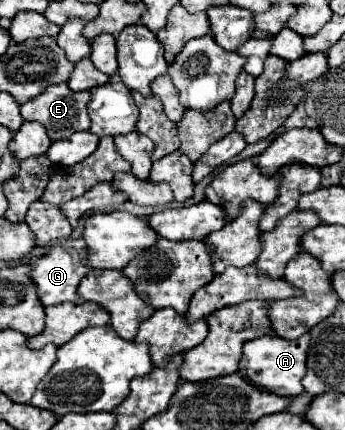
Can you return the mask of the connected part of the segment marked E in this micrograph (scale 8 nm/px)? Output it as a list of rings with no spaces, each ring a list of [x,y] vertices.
[[[64,82],[50,86],[44,94],[32,98],[32,102],[22,104],[22,118],[40,122],[50,140],[64,140],[74,132],[88,130],[90,118],[86,104],[90,92],[72,92]]]

